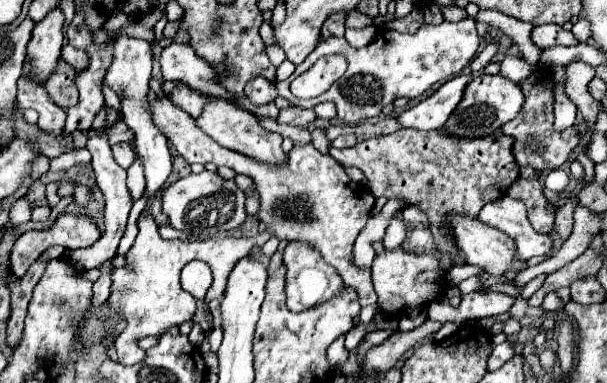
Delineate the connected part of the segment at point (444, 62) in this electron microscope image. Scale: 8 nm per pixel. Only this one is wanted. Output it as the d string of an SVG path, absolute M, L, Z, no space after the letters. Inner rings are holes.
M464 18L460 22L442 22L438 26L424 24L414 34L382 30L364 48L352 48L352 46L344 44L344 38L322 40L288 80L268 82L268 80L256 78L246 84L246 94L254 104L264 104L264 102L274 100L276 96L282 96L290 104L300 106L300 108L312 108L312 106L328 100L328 102L334 102L334 106L338 110L338 118L342 118L344 124L360 124L360 122L380 116L382 108L392 104L396 98L416 98L416 96L424 94L432 84L458 76L460 70L476 56L478 42L480 40L478 40L476 24L472 18ZM370 48L372 48L372 62L370 62ZM326 54L344 56L348 60L346 74L318 98L302 100L302 98L296 98L294 94L290 94L290 82L298 74L306 72L320 56L326 56Z

